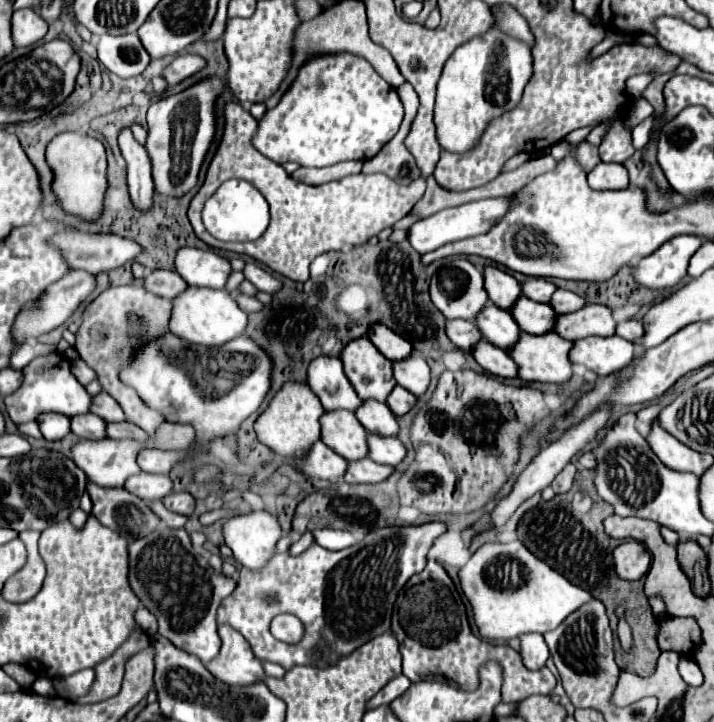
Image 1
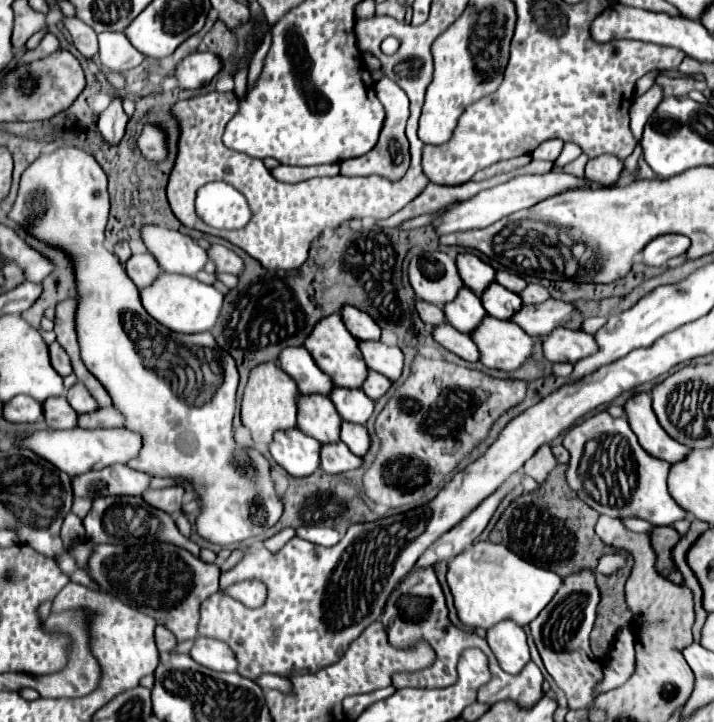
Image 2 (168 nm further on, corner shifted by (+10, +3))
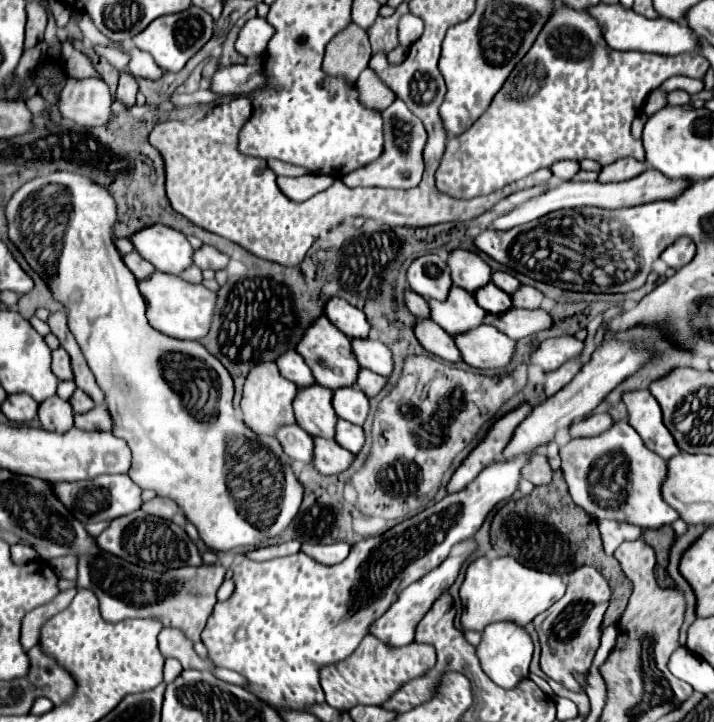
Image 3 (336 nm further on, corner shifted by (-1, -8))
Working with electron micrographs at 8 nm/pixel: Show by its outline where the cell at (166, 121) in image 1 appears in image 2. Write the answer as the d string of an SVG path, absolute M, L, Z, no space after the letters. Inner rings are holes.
M145 126L139 136L139 148L147 160L163 160L165 150L165 134L157 126Z

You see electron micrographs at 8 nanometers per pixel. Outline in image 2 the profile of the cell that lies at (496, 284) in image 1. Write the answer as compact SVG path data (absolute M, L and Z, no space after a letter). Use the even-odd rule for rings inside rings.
M457 254L455 264L463 284L471 288L477 296L481 296L481 292L495 280L495 270L483 260L479 260L475 254Z

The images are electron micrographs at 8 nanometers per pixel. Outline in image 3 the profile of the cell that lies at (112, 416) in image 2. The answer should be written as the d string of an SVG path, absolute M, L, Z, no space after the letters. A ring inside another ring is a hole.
M96 405L84 415L74 415L74 425L82 431L112 431L112 417L106 405Z

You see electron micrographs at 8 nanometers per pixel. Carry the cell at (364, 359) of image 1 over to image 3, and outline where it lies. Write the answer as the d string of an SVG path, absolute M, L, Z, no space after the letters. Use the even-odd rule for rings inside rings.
M320 317L308 327L308 331L304 333L296 351L304 357L306 365L312 369L318 385L336 391L342 387L354 387L356 375L360 373L360 365L356 363L356 357L350 347L352 347L352 339L348 339L338 327L334 327L328 321L328 317Z

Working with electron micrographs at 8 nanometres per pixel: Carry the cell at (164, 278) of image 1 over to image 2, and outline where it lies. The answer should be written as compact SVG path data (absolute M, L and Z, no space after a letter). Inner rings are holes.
M149 252L133 254L125 262L125 270L137 288L149 286L149 282L153 282L159 276L159 264L157 264L157 260L153 260L153 256Z

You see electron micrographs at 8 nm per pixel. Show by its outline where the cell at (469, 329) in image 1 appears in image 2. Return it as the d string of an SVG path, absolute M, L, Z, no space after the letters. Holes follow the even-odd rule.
M417 300L417 302L415 302L415 308L417 308L419 318L425 322L425 326L437 326L437 324L445 322L441 308L435 306L435 304L429 304L429 302L425 302L425 300Z

